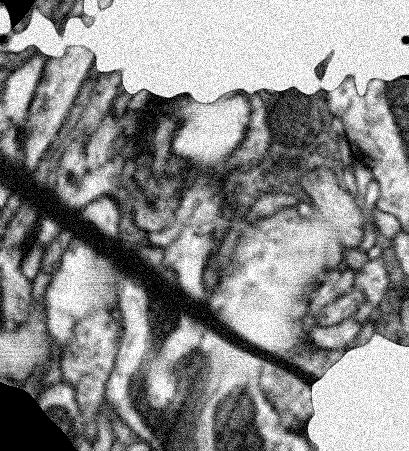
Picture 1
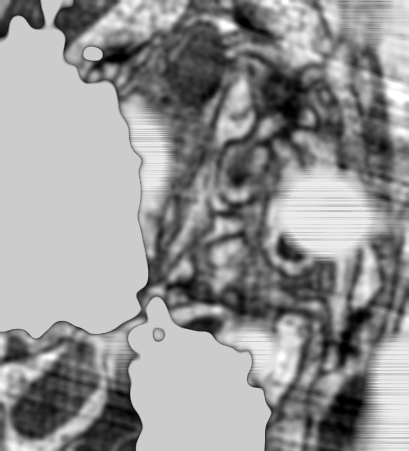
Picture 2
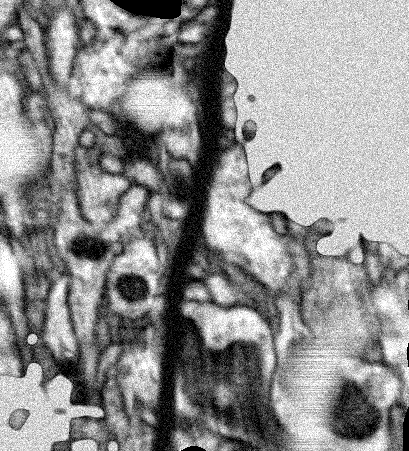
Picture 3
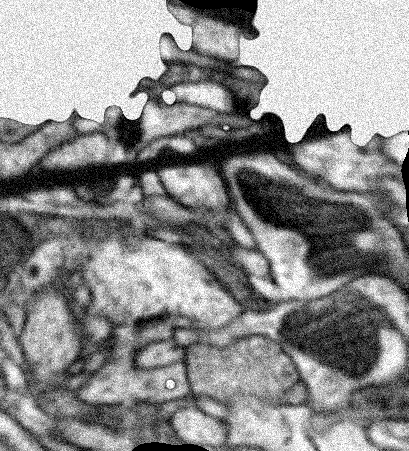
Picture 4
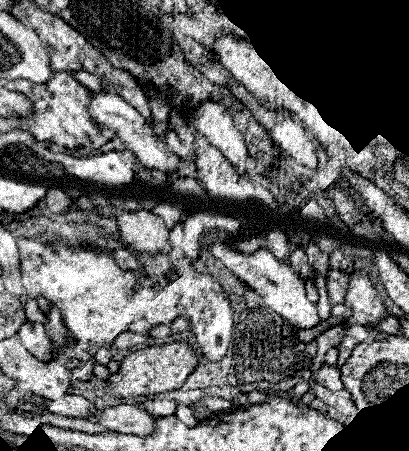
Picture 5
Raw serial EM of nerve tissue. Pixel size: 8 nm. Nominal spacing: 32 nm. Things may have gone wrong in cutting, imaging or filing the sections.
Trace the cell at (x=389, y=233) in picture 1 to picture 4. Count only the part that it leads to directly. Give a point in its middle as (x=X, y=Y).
(x=15, y=378)

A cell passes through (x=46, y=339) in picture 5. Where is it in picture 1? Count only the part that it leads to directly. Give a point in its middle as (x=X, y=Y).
(x=344, y=308)

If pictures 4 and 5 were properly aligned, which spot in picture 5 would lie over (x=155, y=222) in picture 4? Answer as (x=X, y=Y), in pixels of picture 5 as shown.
(x=144, y=254)

